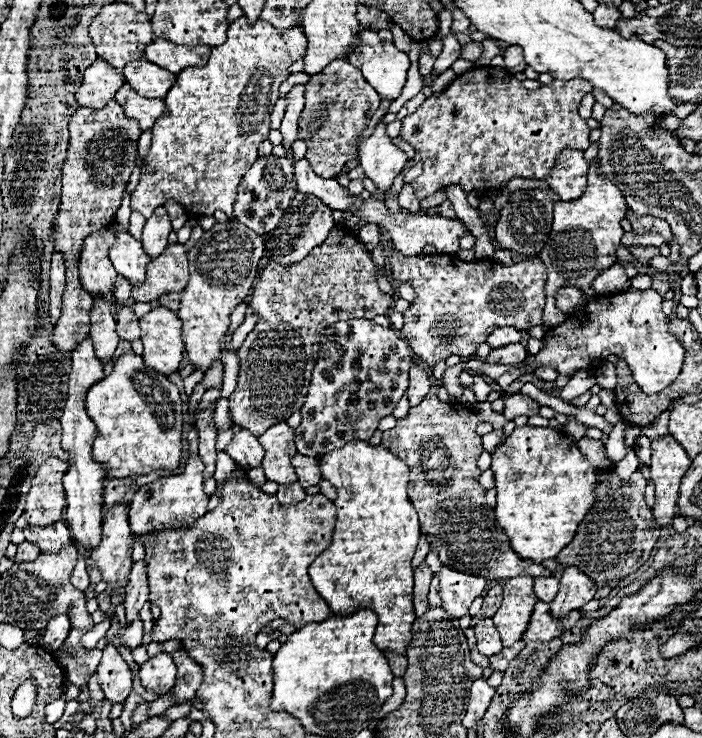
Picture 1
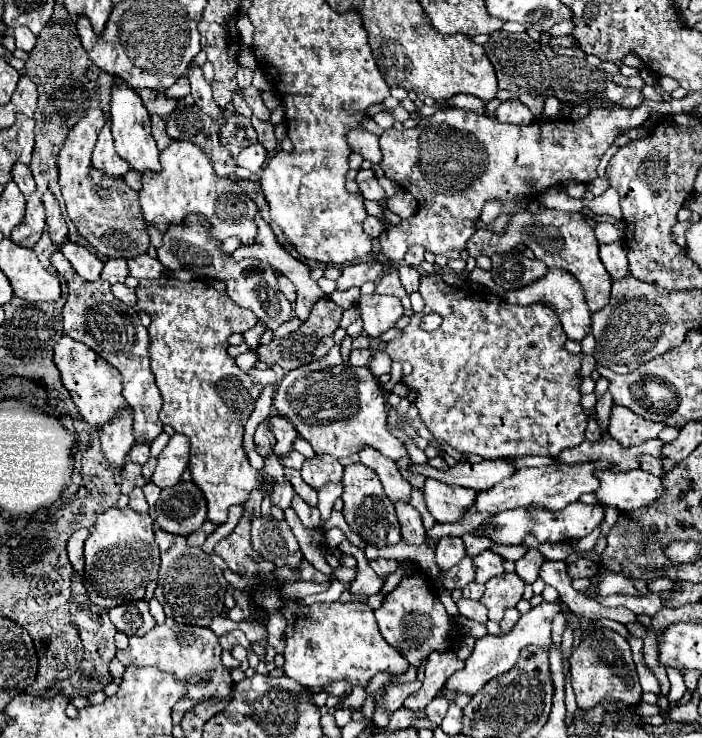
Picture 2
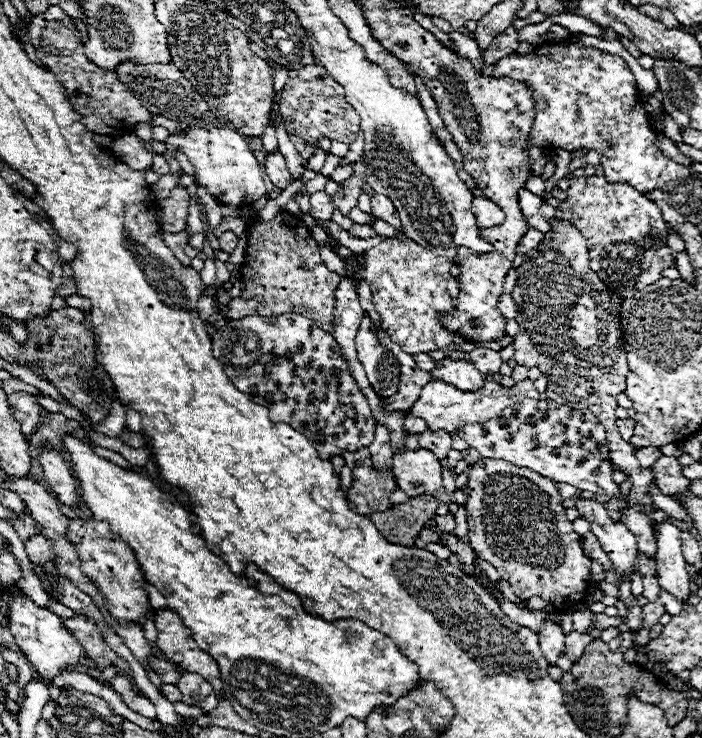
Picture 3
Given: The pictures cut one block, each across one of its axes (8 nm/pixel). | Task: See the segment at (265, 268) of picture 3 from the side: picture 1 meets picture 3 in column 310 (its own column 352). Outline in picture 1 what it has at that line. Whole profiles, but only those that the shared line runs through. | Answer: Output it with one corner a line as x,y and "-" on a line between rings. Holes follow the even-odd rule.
334,226
328,238
312,248
304,260
292,266
276,262
264,266
248,302
258,312
260,322
238,348
240,374
238,386
230,396
234,424
260,436
268,426
286,422
302,408
316,366
322,330
340,320
372,320
392,306
394,298
378,288
376,276
378,270
370,252
344,226

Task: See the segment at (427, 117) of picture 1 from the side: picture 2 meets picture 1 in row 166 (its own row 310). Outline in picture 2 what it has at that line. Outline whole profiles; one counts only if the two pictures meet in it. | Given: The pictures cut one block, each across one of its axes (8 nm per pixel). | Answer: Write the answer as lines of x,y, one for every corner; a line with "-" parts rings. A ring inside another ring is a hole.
422,274
420,276
420,294
424,299
424,312
422,314
414,314
410,318
410,324
404,328
402,336
398,340
392,340
386,344
386,354
392,360
400,360
400,362
410,362
412,364
412,374
404,378
404,382
412,388
418,390
416,396
416,408
420,418
424,420
424,424
428,426
428,430
434,434
436,440
444,440
446,444
450,444
452,448
456,448
458,452
470,452
470,454
478,454
482,458
512,458
512,456
526,456
526,454
540,454
540,456
556,456
560,454
564,448
570,446
578,446
584,442
584,430
588,424
588,416
582,412
580,406
580,378
578,378
578,370
580,370
580,356
570,354
564,348
566,342
566,334
560,326
560,320
556,318
556,312
550,306
544,306
540,302
530,304
530,306
516,306
516,304
508,304
504,300
500,300
498,296
494,296
488,290
462,290
462,288
452,288
448,286
440,274
-
436,312
444,318
444,322
440,324
438,330
434,332
424,332
420,330
420,318
424,314

